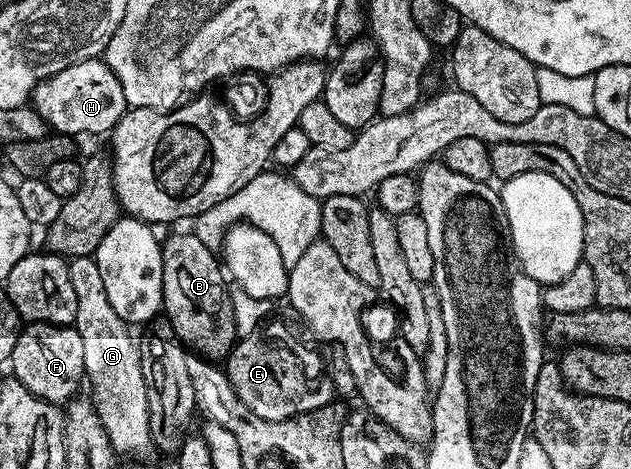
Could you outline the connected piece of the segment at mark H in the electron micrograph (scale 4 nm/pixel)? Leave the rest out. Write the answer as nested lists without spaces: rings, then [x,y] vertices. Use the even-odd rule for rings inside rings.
[[[101,59],[80,61],[71,67],[63,67],[63,71],[43,79],[35,87],[31,98],[31,108],[44,119],[46,126],[52,132],[68,133],[70,135],[78,135],[77,133],[108,134],[117,126],[117,121],[127,111],[123,87],[119,83],[115,71],[111,71],[111,67]]]

